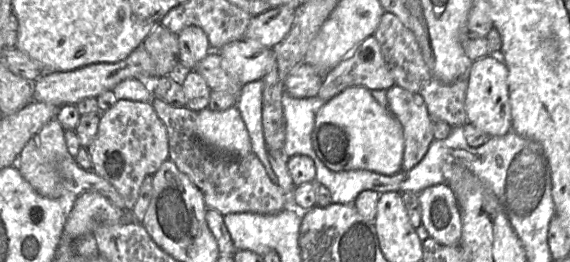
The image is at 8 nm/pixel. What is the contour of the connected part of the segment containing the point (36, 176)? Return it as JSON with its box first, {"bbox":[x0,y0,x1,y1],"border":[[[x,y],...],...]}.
{"bbox":[16,119,69,199],"border":[[[57,119],[47,122],[23,147],[16,166],[22,177],[43,197],[50,199],[64,199],[65,189],[63,188],[57,173],[57,163],[69,156],[65,137],[65,130]]]}

